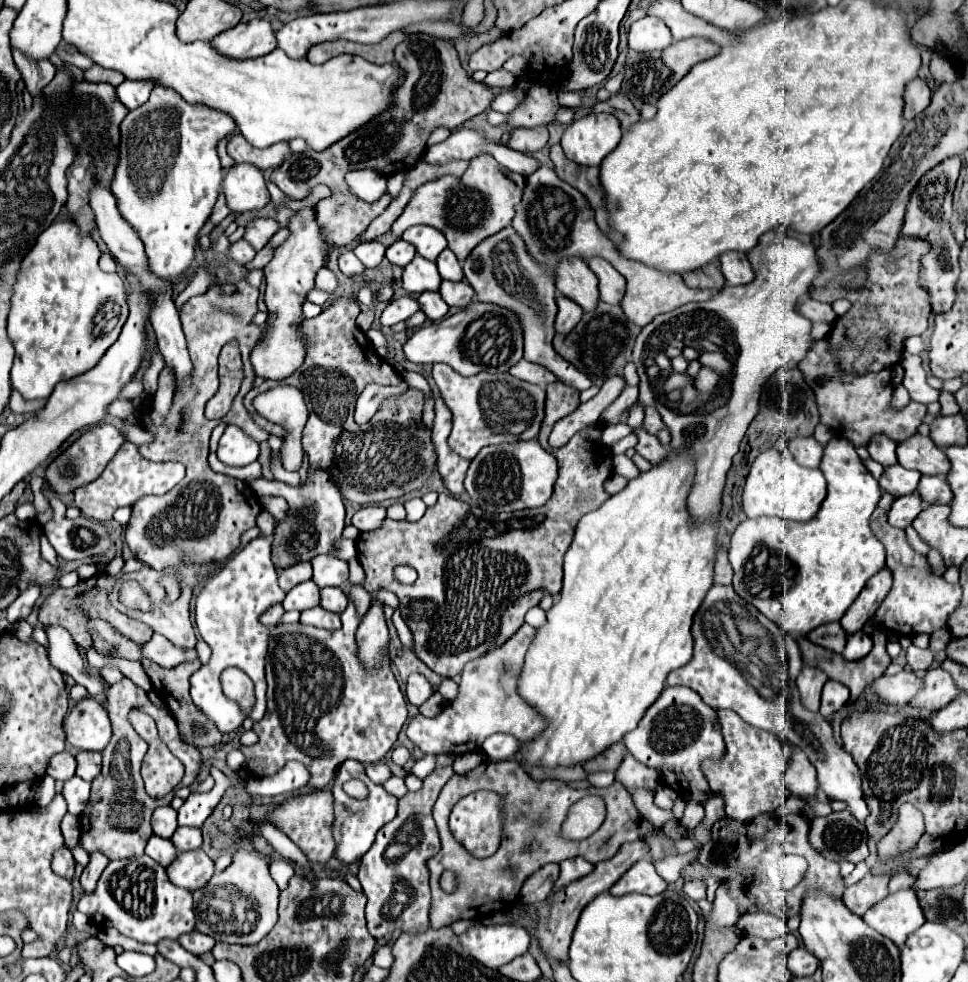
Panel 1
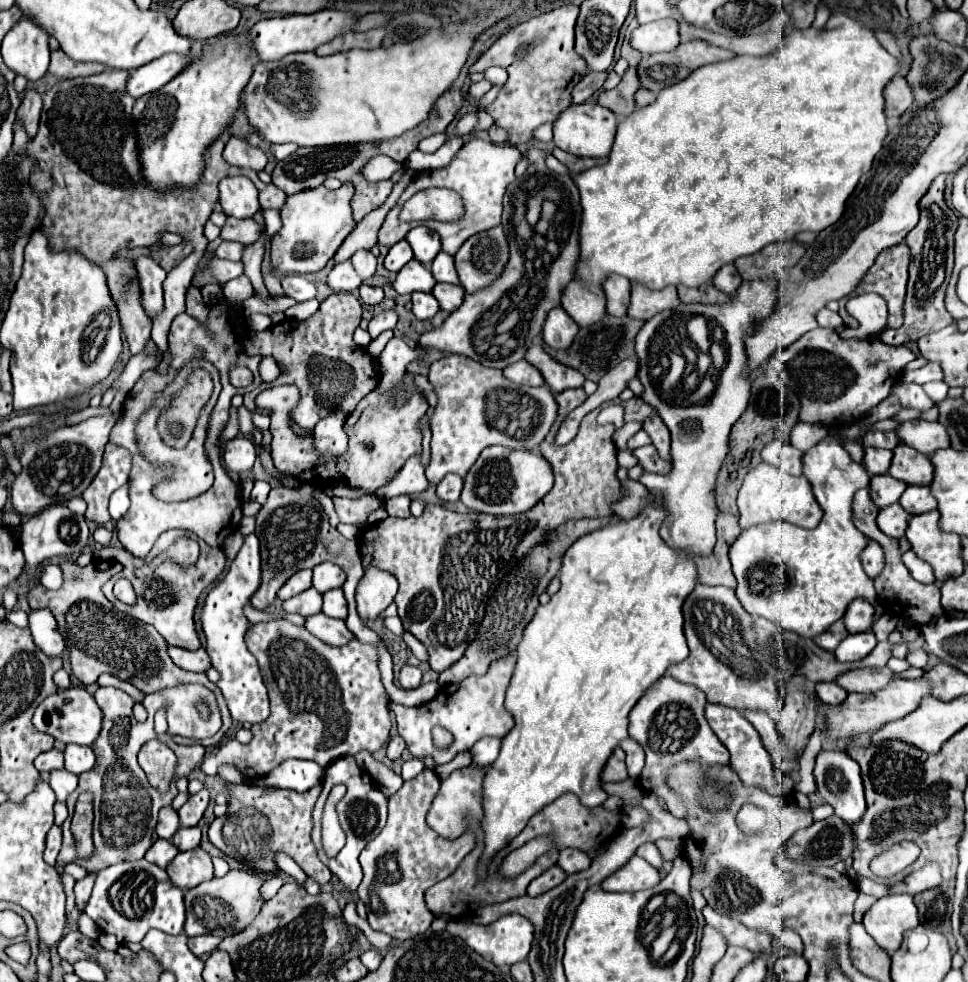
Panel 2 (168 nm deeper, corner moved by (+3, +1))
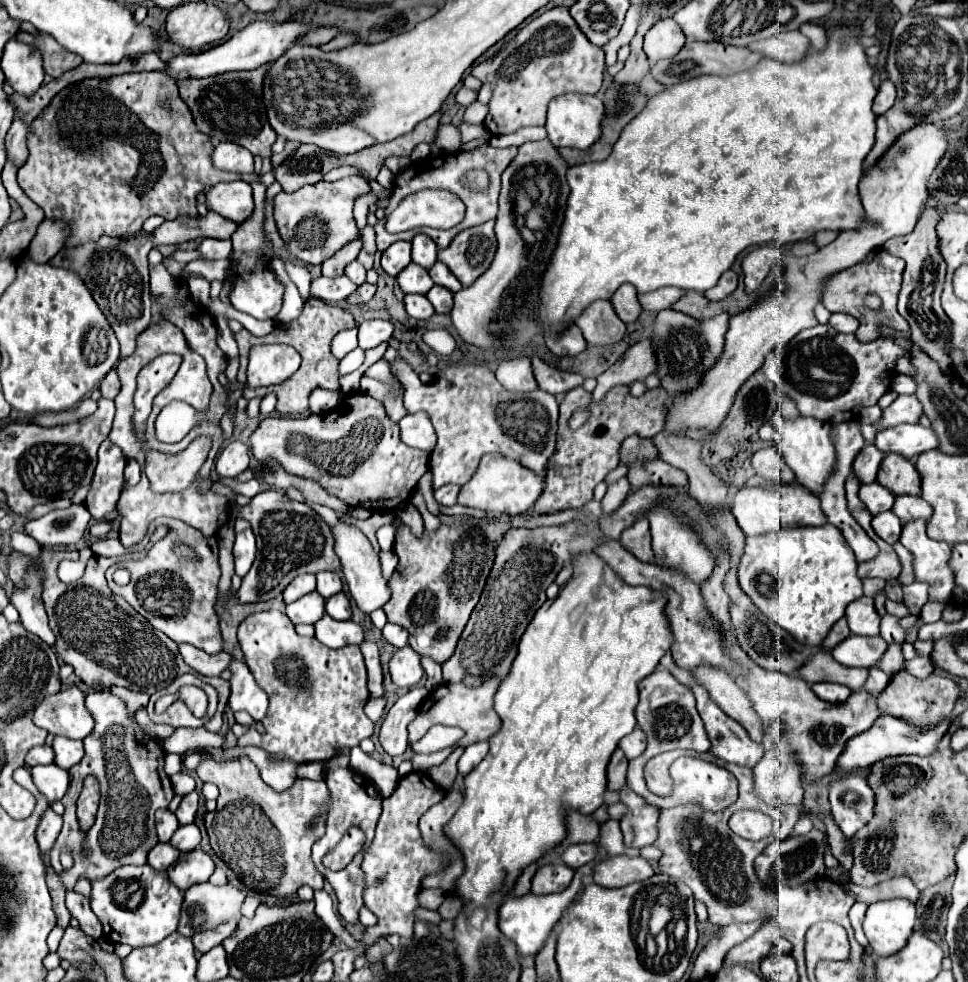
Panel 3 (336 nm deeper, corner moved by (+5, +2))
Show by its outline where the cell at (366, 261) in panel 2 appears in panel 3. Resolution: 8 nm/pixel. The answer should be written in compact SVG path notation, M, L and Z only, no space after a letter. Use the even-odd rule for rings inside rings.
M358 259L352 261L352 263L348 263L344 273L346 273L356 285L362 285L362 283L366 281L366 269L364 269L364 265L362 265Z

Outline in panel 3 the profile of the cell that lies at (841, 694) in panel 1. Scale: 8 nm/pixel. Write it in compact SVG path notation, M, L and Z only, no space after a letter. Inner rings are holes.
M816 683L816 685L812 685L812 691L822 701L828 701L828 703L842 703L852 693L850 689L846 689L842 685L836 685L836 683Z

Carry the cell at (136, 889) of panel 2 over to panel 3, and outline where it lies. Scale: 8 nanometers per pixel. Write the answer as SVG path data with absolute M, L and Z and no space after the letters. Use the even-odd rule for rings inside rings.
M150 865L118 867L110 875L92 881L90 907L110 943L126 943L130 947L154 945L178 929L184 893L168 879L166 873L150 869Z

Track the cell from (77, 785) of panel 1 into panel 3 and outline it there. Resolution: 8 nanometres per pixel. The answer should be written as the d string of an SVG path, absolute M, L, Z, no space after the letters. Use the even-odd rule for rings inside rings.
M36 765L30 769L36 787L40 789L42 795L46 795L46 799L50 803L60 801L64 797L64 793L68 791L70 785L70 775L68 771L60 769L58 765Z

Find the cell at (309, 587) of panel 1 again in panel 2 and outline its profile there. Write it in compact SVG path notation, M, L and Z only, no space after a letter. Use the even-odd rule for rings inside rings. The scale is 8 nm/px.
M308 588L298 596L284 602L284 610L290 614L300 614L304 618L318 614L322 610L322 594L316 588Z

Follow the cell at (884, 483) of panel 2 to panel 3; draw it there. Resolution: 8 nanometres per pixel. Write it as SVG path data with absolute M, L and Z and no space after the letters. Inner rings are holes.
M878 481L874 483L866 483L860 487L860 499L866 503L868 511L872 515L878 515L882 511L888 511L892 509L892 503L894 503L894 493L890 489L886 489L884 485L880 485Z

